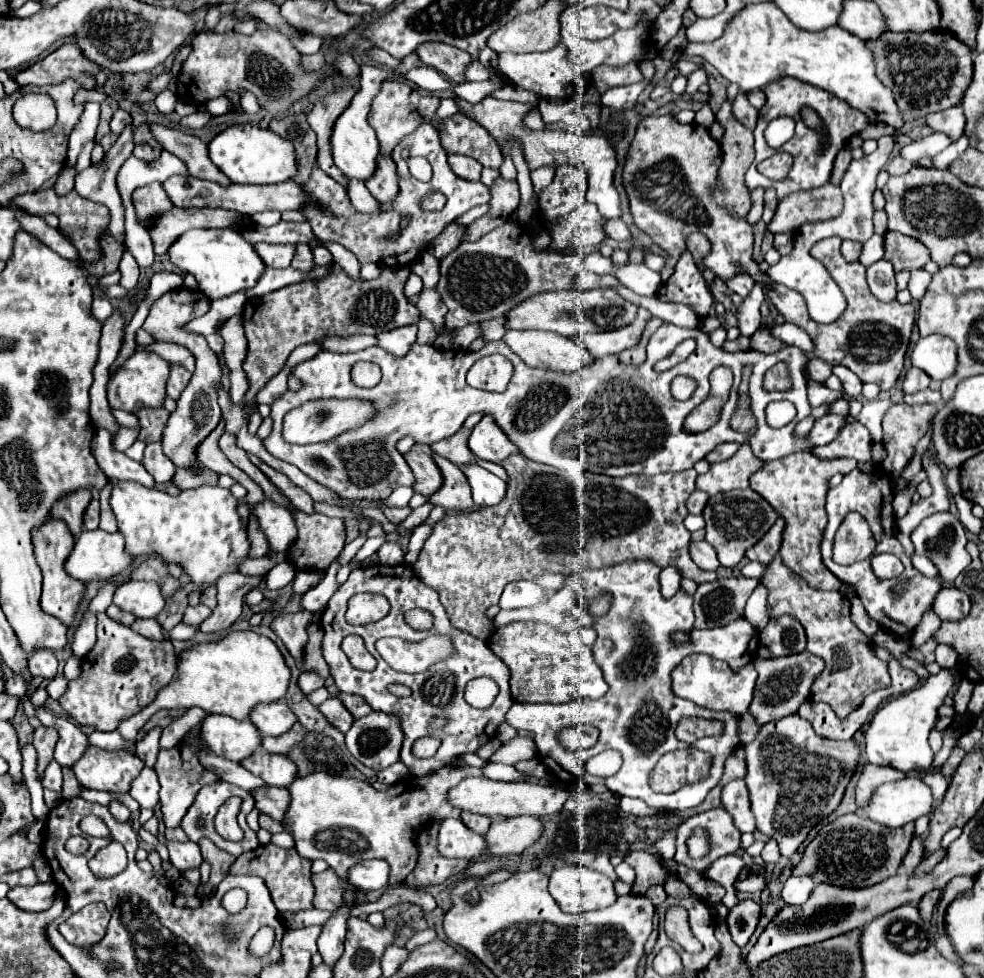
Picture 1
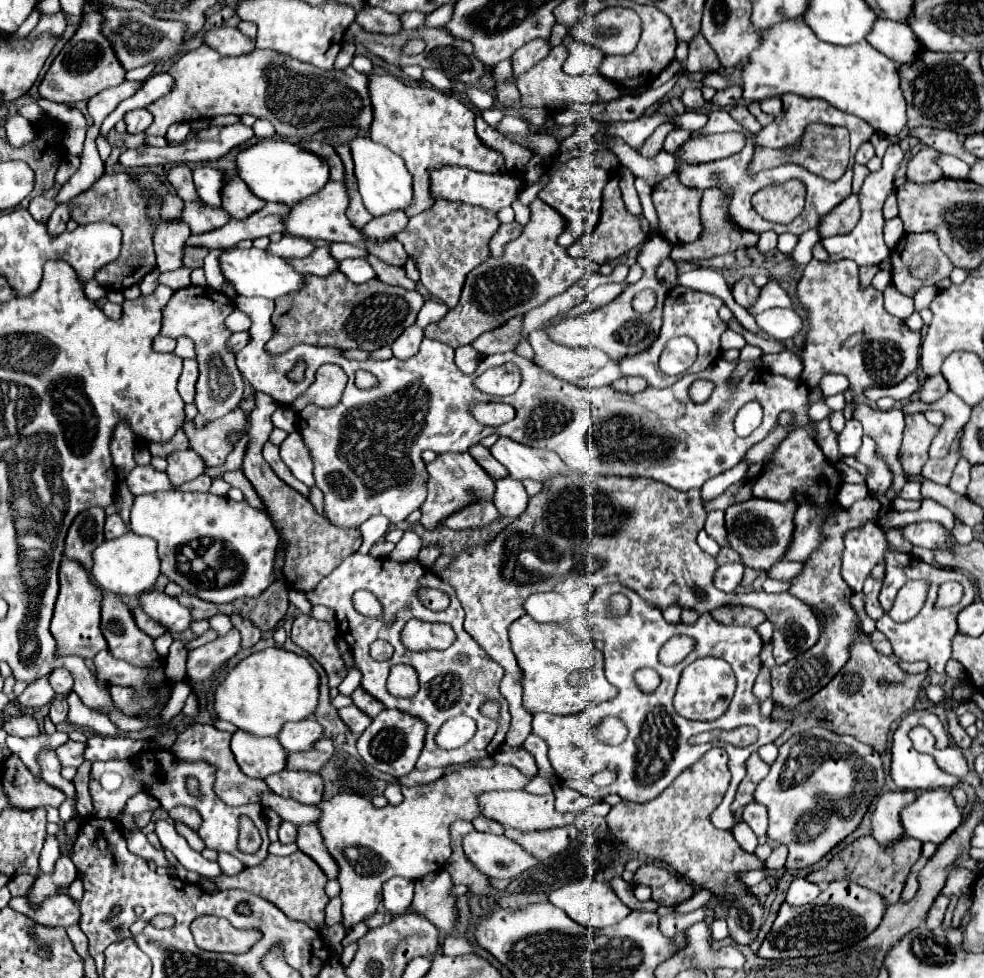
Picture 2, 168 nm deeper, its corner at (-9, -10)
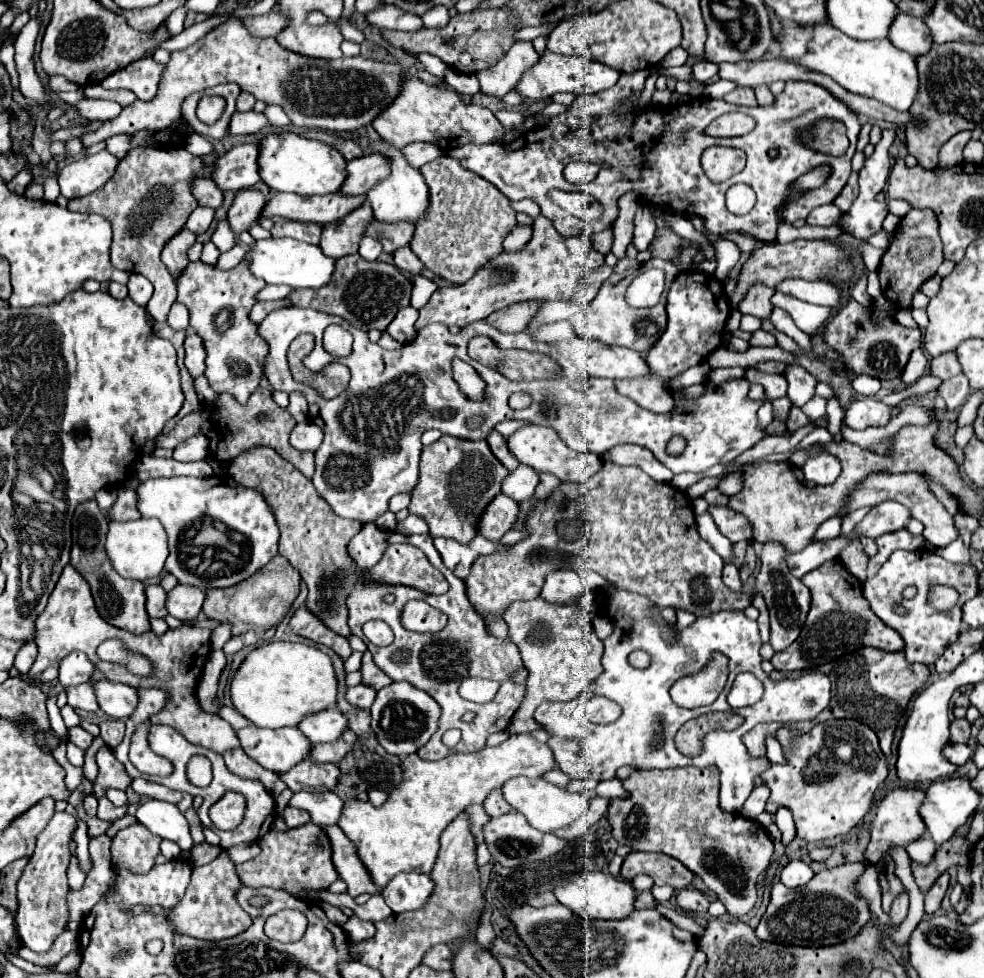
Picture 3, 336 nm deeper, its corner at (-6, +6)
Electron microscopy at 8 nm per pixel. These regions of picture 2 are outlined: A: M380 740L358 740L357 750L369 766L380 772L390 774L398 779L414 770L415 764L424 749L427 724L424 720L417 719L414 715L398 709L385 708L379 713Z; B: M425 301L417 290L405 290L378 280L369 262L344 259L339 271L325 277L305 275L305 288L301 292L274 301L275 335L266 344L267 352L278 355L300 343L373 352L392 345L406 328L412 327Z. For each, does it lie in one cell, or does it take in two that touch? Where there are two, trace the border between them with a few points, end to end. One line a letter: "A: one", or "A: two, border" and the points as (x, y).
A: one
B: two, border (339, 271), (356, 283), (361, 283), (371, 277), (375, 277)

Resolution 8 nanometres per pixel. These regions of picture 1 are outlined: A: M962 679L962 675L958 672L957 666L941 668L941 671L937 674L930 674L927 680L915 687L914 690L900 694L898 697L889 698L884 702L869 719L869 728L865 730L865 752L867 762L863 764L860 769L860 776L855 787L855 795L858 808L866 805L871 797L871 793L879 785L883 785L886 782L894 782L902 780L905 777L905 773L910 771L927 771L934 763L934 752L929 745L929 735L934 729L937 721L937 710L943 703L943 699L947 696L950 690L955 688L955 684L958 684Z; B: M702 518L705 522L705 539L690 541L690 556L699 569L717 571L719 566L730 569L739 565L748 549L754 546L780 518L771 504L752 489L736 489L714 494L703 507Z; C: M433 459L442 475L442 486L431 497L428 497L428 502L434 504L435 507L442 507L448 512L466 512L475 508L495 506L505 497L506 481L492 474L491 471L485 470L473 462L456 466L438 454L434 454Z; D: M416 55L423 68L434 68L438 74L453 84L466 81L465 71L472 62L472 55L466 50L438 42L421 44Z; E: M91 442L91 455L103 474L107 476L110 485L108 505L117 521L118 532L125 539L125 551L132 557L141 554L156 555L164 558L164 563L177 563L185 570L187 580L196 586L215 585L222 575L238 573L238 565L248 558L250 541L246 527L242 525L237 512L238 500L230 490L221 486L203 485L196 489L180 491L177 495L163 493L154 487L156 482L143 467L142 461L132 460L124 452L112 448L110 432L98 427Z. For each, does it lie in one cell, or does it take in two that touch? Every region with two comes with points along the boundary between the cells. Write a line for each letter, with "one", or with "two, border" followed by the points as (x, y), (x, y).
A: two, border (867, 761), (879, 765), (890, 765), (904, 773)
B: two, border (704, 540), (714, 548), (720, 565)
C: two, border (460, 466), (459, 468), (465, 476), (471, 500), (475, 507)
D: one
E: two, border (109, 482), (111, 480), (131, 480), (147, 487), (153, 487)

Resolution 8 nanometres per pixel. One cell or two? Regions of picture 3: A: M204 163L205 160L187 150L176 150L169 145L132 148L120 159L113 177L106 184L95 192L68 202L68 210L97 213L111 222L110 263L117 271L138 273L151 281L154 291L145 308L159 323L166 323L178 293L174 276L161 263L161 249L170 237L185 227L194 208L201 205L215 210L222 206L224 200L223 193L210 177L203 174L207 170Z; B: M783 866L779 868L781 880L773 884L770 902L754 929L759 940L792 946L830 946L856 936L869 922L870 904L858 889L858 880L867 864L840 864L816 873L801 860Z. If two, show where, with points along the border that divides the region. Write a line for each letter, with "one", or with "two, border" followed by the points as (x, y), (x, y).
A: two, border (202, 174), (195, 175), (189, 181), (190, 194), (198, 204)
B: two, border (814, 873), (807, 883), (798, 887), (787, 887), (779, 881)

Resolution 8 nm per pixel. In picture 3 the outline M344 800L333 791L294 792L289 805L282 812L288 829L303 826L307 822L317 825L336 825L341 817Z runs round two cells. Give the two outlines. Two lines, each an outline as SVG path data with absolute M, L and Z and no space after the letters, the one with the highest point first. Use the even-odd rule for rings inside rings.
M333 791L294 792L289 800L290 808L298 808L309 813L310 822L317 825L336 825L341 817L344 800Z
M287 806L284 810L285 811L282 812L282 817L284 824L287 825L288 829L297 828L310 822L309 813L305 812L305 810L290 808L290 806Z

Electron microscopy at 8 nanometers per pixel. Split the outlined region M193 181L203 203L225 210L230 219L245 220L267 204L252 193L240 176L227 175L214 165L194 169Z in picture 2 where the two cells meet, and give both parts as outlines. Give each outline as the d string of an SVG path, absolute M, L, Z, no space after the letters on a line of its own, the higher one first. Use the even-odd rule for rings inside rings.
M204 165L193 170L193 181L200 199L207 206L223 209L223 188L227 173L214 165Z
M227 175L227 183L223 188L223 210L228 212L230 219L245 220L266 204L267 202L252 193L240 176Z

